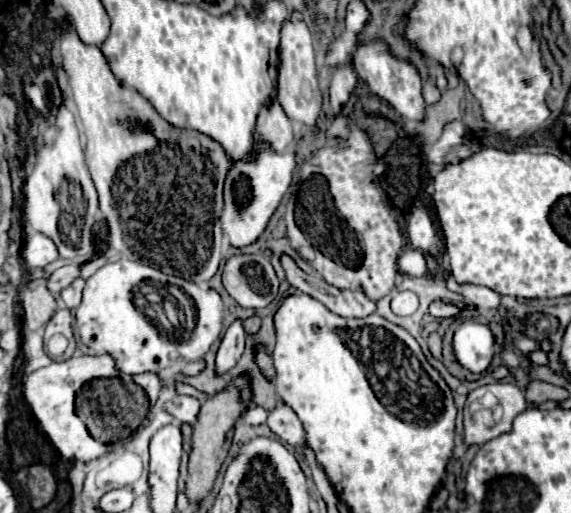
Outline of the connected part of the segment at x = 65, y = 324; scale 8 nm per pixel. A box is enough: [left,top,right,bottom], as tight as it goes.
[44,308,76,356]

